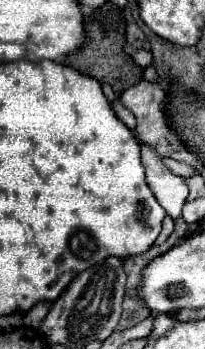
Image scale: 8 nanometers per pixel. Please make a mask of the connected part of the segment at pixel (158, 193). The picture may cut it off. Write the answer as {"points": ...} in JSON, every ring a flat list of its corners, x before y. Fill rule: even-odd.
{"points":[[141,145,141,159,143,159,143,165,147,169,149,187,153,189,157,201,165,207,167,215,177,219,181,215,183,203,187,201,187,195,189,195,185,179,173,175,161,163,161,157,153,151,153,147]]}

